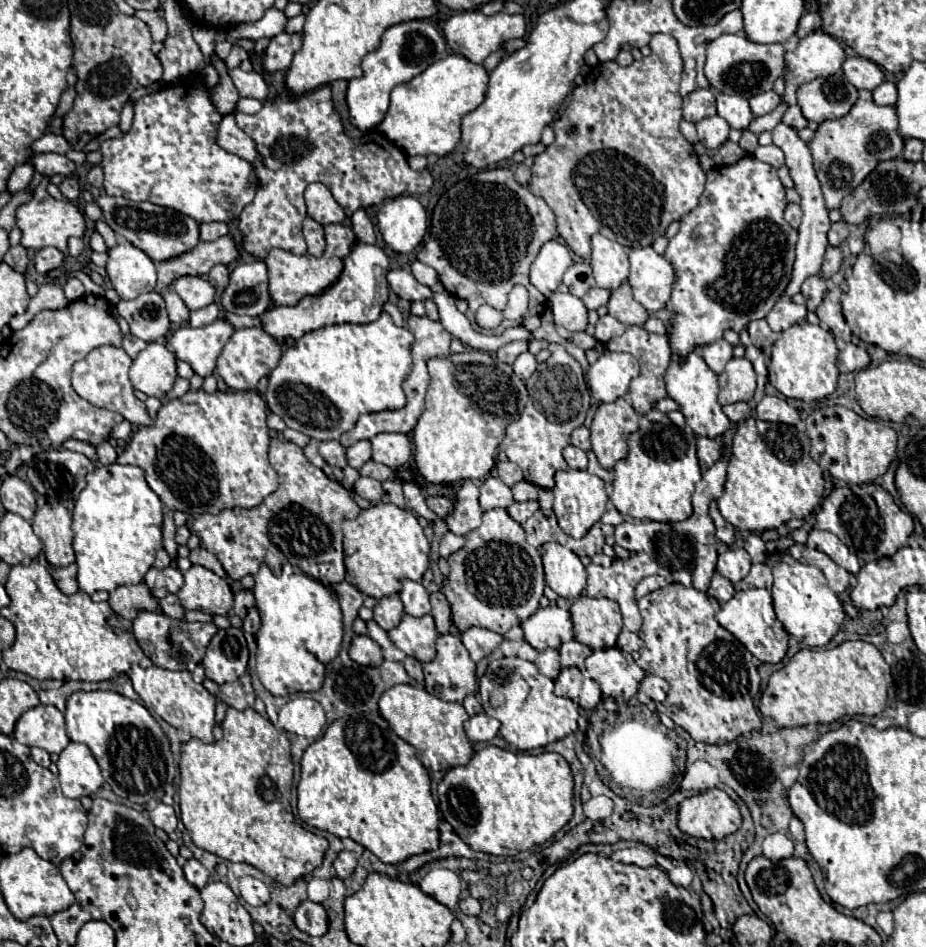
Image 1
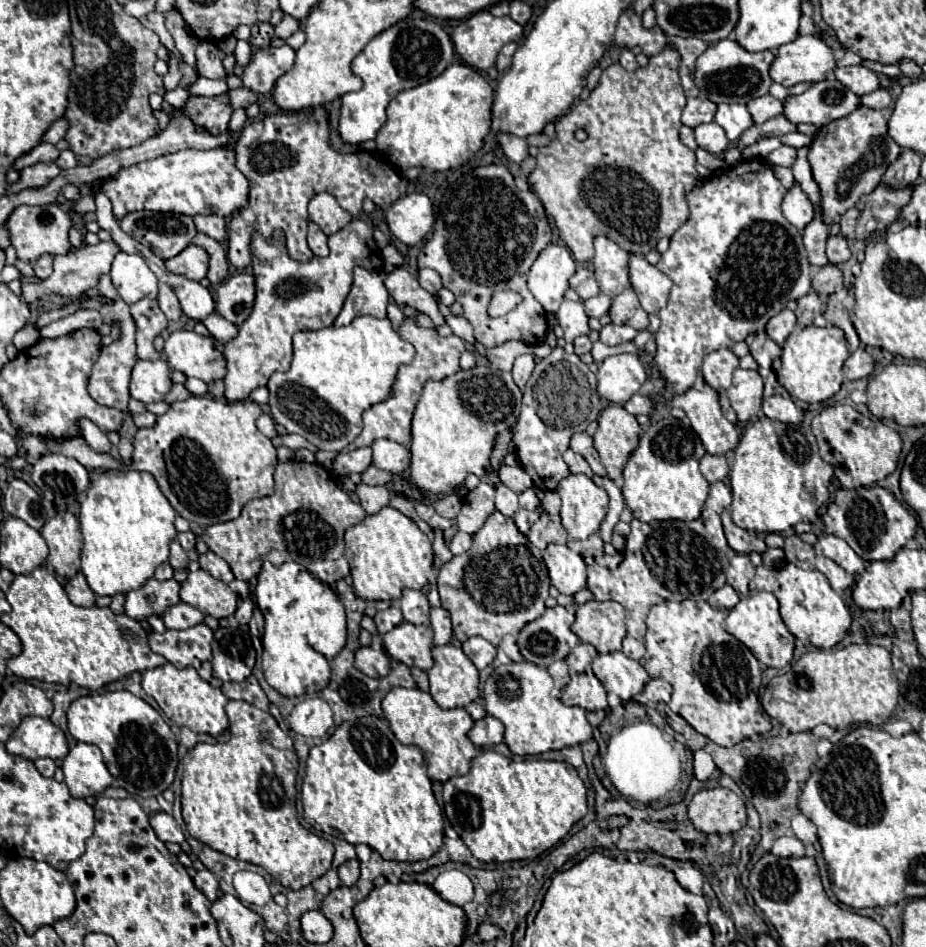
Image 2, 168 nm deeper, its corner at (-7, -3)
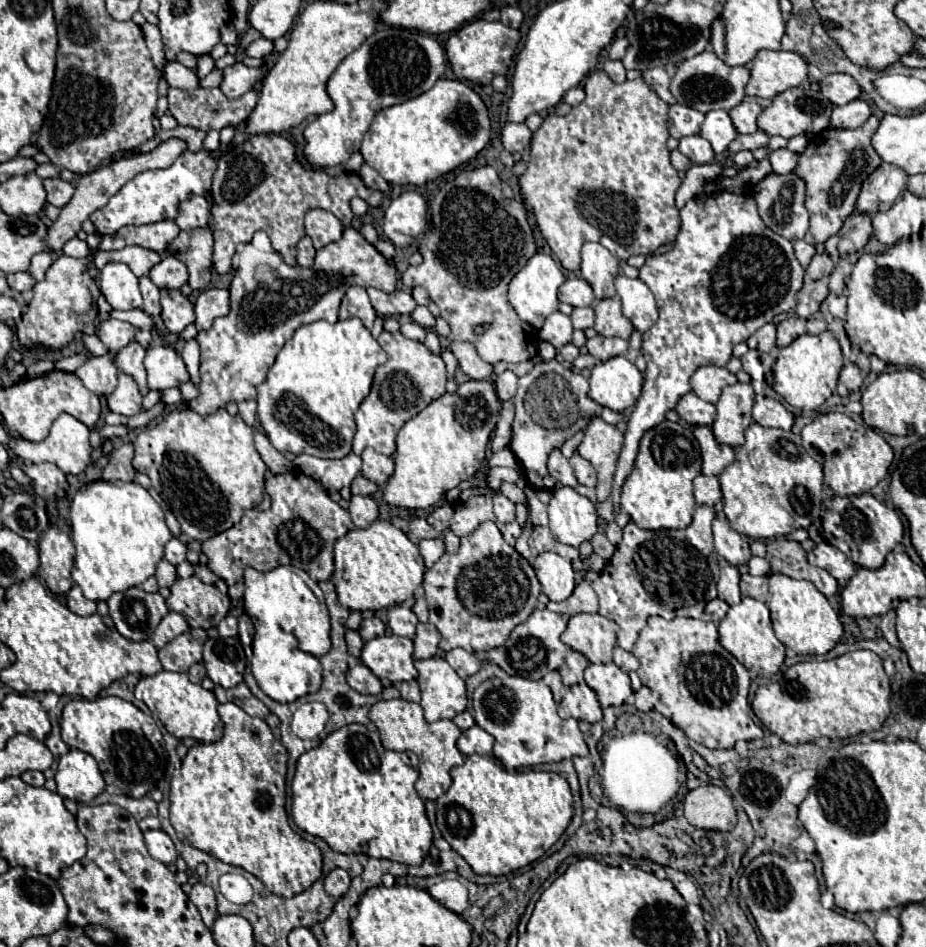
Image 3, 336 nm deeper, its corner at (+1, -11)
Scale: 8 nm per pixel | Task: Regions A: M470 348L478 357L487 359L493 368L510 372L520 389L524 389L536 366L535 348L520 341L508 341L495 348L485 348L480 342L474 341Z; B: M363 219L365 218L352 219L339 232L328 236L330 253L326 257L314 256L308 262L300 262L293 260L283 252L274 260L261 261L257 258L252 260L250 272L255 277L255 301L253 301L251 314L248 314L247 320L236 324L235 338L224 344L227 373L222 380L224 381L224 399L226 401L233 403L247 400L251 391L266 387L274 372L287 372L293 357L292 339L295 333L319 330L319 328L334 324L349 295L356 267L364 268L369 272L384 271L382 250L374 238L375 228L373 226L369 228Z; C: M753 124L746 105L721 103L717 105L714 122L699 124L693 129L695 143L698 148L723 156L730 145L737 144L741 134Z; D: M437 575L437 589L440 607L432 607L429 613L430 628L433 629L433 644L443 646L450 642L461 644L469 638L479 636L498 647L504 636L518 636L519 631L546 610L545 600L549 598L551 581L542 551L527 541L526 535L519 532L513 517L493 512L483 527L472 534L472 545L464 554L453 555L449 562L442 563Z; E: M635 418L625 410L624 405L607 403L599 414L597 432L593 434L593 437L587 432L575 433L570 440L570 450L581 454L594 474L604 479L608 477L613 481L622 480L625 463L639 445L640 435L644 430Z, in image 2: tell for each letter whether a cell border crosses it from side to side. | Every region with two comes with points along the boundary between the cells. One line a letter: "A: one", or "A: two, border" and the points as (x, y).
A: two, border (533, 354), (524, 353), (519, 355), (513, 361), (510, 371)
B: one
C: two, border (714, 120), (723, 132), (731, 143)
D: two, border (440, 607), (450, 616), (453, 639)
E: two, border (593, 437), (592, 443), (606, 476)

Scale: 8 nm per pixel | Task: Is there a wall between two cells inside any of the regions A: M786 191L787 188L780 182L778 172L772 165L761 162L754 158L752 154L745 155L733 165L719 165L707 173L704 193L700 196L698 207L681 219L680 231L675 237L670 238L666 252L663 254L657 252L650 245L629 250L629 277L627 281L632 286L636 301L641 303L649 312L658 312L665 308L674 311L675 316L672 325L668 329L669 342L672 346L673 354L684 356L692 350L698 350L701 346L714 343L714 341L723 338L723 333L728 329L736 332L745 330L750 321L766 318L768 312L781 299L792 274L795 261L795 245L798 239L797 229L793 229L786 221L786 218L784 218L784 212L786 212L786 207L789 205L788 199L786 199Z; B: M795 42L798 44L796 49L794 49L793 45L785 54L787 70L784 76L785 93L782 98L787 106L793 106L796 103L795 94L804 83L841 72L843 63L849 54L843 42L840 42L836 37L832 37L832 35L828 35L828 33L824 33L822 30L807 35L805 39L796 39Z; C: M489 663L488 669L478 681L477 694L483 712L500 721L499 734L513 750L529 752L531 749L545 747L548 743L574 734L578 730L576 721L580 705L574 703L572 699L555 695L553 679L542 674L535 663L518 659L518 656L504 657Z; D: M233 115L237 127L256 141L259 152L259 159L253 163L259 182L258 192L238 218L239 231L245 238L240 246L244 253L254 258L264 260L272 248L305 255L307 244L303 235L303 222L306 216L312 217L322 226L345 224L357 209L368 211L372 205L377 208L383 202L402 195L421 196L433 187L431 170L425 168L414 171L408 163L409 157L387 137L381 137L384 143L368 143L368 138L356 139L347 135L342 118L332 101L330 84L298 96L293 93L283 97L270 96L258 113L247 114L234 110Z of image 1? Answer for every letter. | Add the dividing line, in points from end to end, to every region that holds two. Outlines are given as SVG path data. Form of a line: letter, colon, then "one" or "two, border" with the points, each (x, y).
A: two, border (663, 253), (663, 256), (672, 265), (677, 278), (670, 298), (667, 301), (667, 307)
B: one
C: one
D: two, border (307, 215), (303, 193), (312, 182), (318, 181), (329, 190), (347, 218)

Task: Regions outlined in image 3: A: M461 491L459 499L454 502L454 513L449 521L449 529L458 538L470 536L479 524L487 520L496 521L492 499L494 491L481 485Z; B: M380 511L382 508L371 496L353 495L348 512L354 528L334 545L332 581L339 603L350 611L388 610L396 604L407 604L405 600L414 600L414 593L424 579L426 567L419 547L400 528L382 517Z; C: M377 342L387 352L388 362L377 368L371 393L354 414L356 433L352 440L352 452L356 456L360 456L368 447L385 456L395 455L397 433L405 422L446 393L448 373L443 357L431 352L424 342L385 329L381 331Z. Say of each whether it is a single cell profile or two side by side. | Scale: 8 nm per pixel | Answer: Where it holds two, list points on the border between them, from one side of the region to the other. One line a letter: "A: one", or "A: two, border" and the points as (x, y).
A: one
B: two, border (381, 517), (373, 520), (366, 527), (354, 527)
C: one

